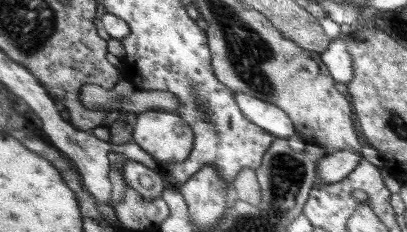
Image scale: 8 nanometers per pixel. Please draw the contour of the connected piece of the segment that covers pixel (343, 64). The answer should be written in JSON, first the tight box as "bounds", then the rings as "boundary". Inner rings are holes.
{"bounds":[322,35,354,84],"boundary":[[[341,35],[336,40],[331,41],[327,50],[322,53],[324,54],[322,57],[325,66],[328,66],[328,70],[332,71],[333,78],[336,78],[337,82],[349,84],[354,75],[354,66],[345,36]]]}

